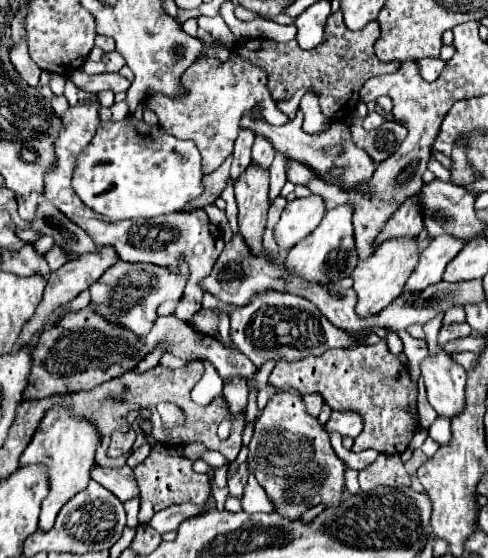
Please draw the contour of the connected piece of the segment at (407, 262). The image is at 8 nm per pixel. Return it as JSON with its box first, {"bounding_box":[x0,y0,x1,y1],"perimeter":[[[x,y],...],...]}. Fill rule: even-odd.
{"bounding_box":[353,239,421,317],"perimeter":[[[389,239],[387,243],[381,243],[377,247],[373,257],[369,257],[367,261],[361,261],[353,271],[353,279],[355,279],[353,289],[357,291],[357,297],[359,297],[357,313],[361,317],[375,315],[381,309],[385,309],[397,295],[401,295],[405,287],[405,279],[409,279],[409,275],[413,273],[413,267],[417,267],[419,257],[421,257],[419,239]]]}

